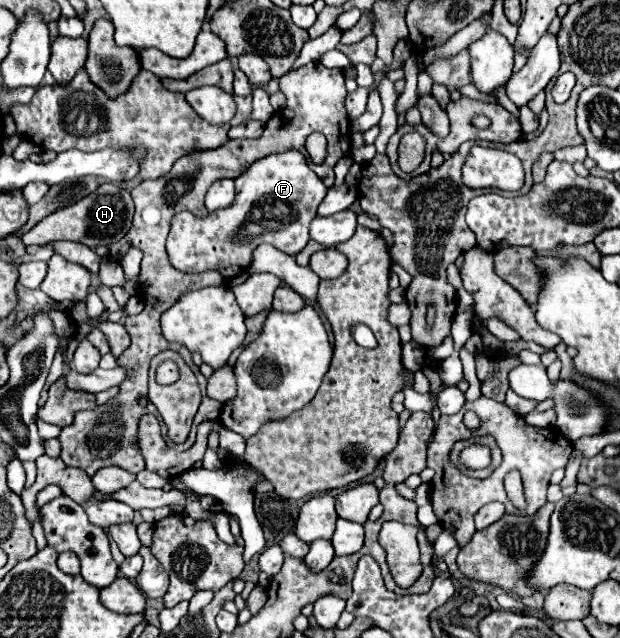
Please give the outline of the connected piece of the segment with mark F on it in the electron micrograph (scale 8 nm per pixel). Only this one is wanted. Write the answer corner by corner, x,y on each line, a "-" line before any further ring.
288,149
258,159
236,177
236,199
232,207
210,213
204,219
192,217
188,211
176,213
166,243
170,263
178,271
188,273
216,269
230,279
250,267
252,253
260,243
270,243
284,253
296,255
310,240
308,227
324,197
326,185
306,165
300,151

